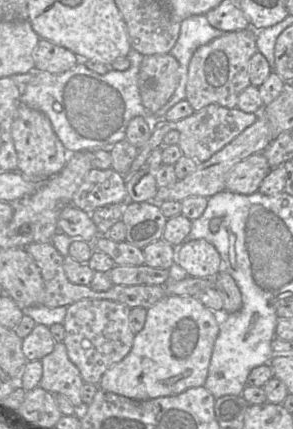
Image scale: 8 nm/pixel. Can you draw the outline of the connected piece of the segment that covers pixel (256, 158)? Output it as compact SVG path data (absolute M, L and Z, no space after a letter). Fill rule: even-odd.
M263 153L253 154L232 168L228 174L225 189L242 195L256 193L270 170Z

